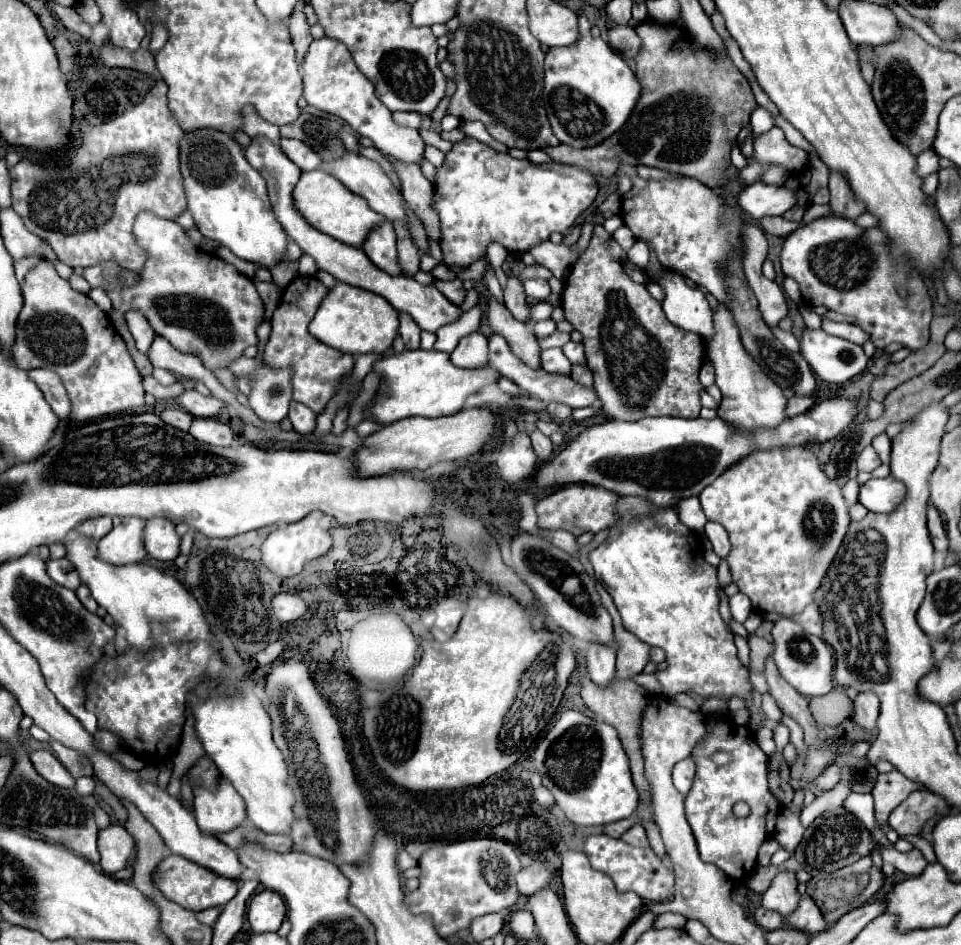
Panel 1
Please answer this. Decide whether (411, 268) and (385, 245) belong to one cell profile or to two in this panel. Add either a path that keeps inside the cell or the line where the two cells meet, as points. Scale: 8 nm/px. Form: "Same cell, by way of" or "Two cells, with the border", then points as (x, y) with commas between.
Two cells, with the border (392, 221), (392, 225), (397, 237), (396, 243), (398, 250), (398, 259), (401, 268), (403, 269), (404, 275)

